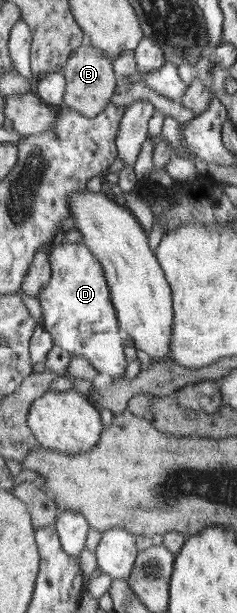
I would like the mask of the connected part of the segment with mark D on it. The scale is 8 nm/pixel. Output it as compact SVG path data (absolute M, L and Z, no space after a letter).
M57 243L48 250L52 276L41 290L39 296L42 308L42 324L52 334L54 344L69 351L70 354L83 354L89 363L97 370L115 372L115 375L125 376L129 368L127 348L125 347L124 333L120 328L116 307L113 305L111 290L105 277L103 265L99 263L93 252L83 243Z

